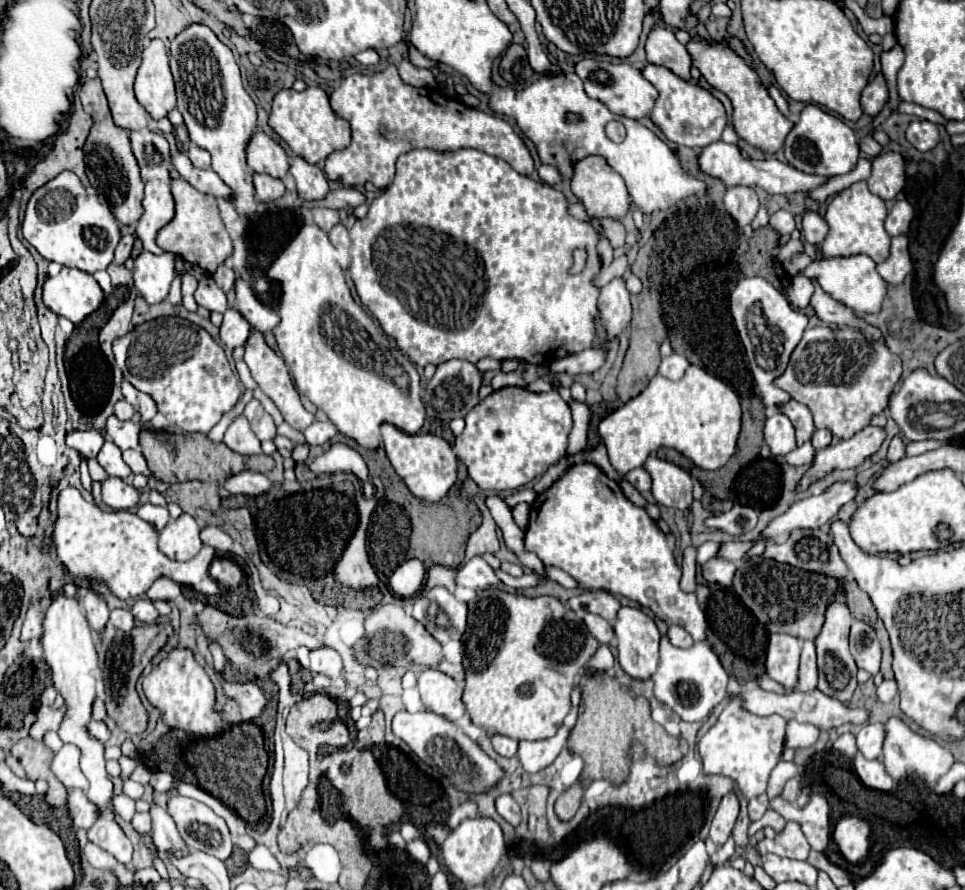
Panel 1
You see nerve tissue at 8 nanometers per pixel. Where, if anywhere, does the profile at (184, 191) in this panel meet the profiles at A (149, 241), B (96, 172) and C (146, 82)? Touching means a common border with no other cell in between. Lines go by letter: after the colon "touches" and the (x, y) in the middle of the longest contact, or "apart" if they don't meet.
A: touches (169, 220)
B: apart
C: apart

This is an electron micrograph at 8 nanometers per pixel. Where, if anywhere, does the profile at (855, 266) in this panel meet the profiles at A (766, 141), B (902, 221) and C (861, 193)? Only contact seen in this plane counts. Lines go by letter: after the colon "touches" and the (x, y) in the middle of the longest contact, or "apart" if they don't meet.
A: apart
B: apart
C: touches (849, 256)

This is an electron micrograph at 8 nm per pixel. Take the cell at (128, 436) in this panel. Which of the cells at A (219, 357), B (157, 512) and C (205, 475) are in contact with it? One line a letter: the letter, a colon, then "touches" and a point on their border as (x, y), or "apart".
A: touches (174, 427)
B: apart
C: touches (154, 431)

